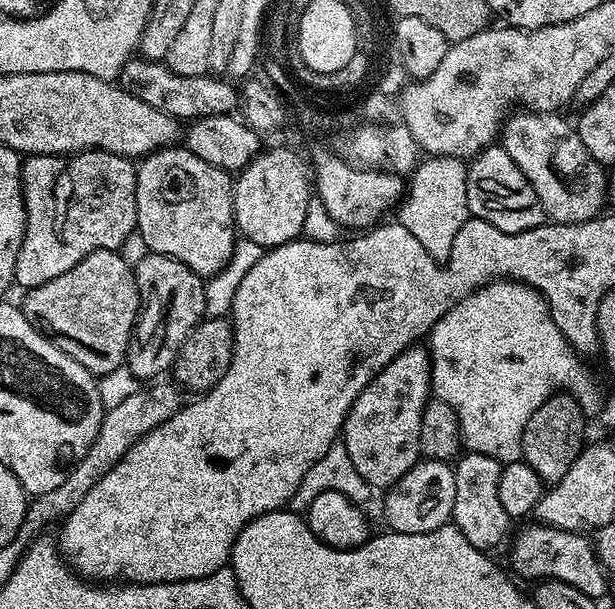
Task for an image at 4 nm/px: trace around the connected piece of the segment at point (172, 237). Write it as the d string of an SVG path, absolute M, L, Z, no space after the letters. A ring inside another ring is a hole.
M174 144L165 147L164 150L157 150L153 154L146 154L143 161L137 166L136 233L138 235L141 234L142 240L145 241L144 249L154 254L166 254L183 264L187 264L187 268L191 268L191 272L195 272L202 280L208 280L214 274L218 274L231 260L232 250L235 248L239 239L239 234L235 229L233 220L233 184L234 179L231 177L230 171L215 168L211 164L207 164L207 160L199 160L199 156L195 156L191 151L182 148L180 145Z

